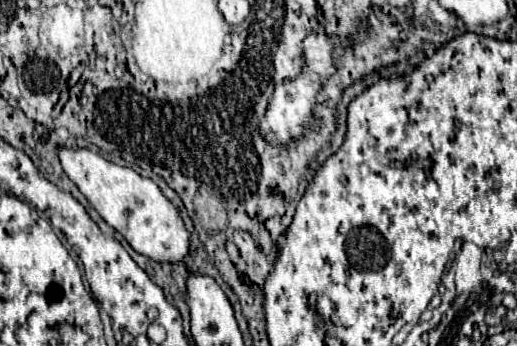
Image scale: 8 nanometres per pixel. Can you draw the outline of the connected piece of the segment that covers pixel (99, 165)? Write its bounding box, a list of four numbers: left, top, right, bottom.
[60,148,190,262]

